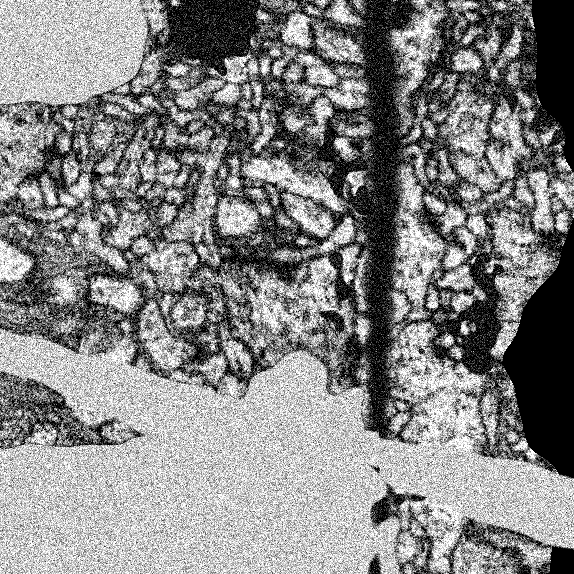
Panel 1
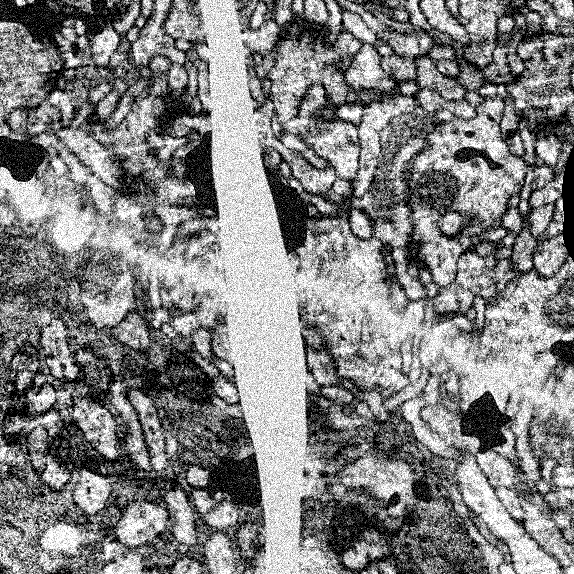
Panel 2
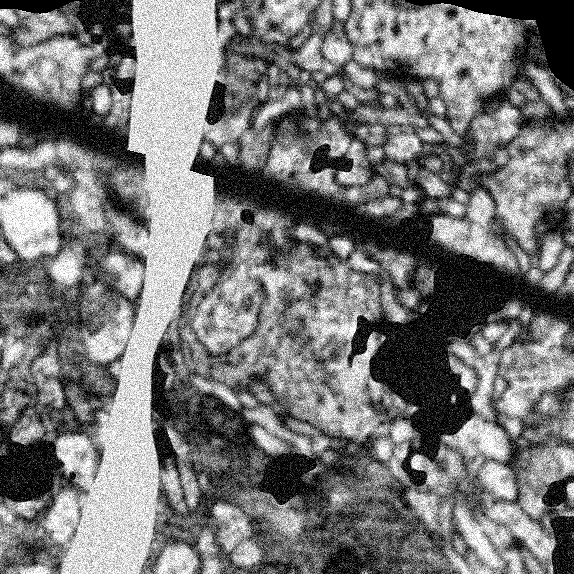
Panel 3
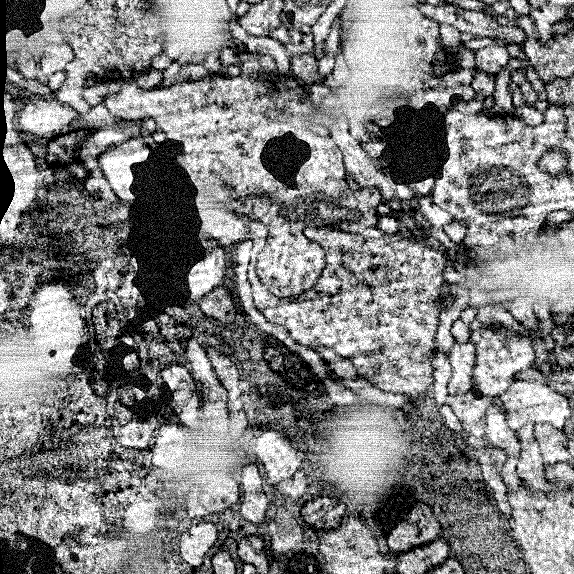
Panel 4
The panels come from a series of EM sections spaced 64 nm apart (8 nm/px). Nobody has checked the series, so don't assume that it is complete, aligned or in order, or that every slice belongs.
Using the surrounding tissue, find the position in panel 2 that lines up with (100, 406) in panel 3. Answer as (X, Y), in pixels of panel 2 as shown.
(109, 366)

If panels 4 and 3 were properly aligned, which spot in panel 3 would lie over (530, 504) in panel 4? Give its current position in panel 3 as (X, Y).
(478, 549)

